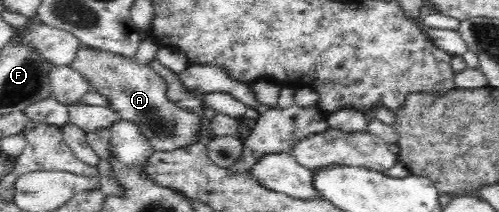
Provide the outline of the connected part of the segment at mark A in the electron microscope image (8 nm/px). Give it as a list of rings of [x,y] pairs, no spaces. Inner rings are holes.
[[[80,47],[69,64],[90,84],[93,91],[102,94],[118,116],[140,127],[140,132],[153,145],[154,152],[170,152],[200,142],[200,114],[183,109],[169,100],[167,85],[149,65],[113,52],[94,47]]]

